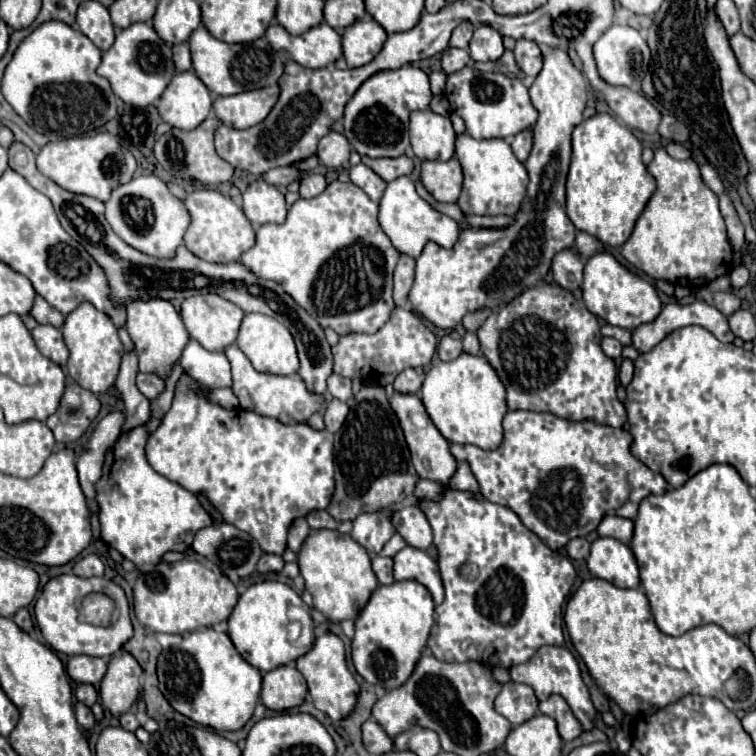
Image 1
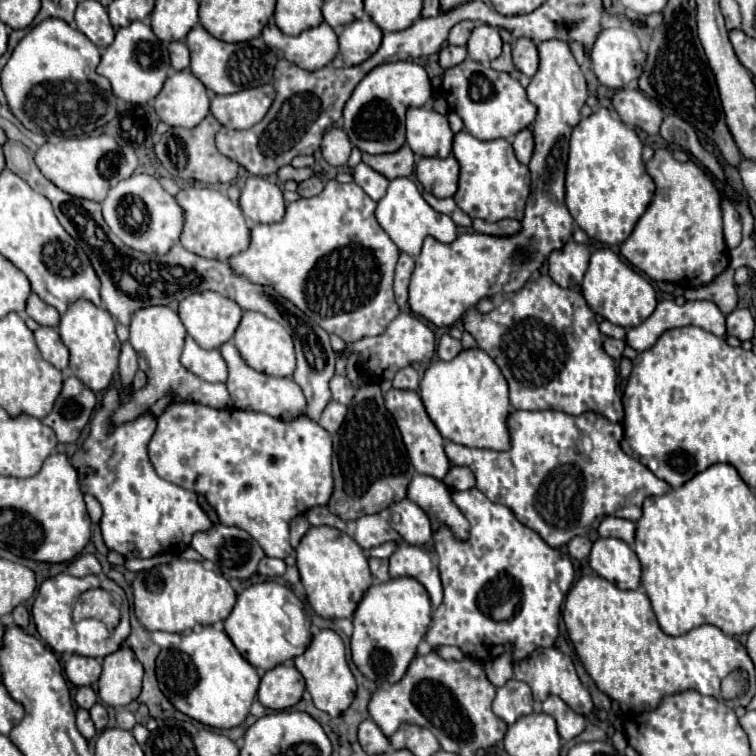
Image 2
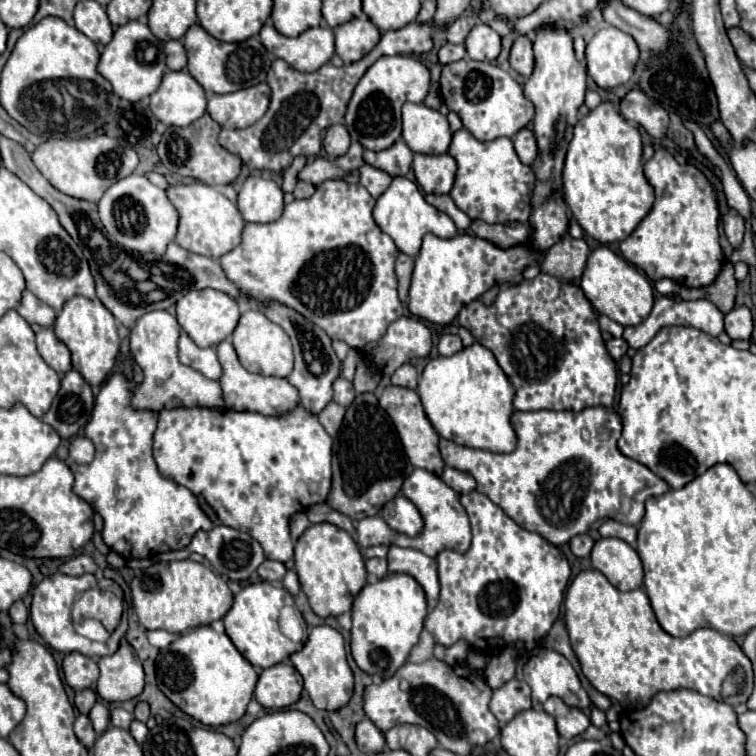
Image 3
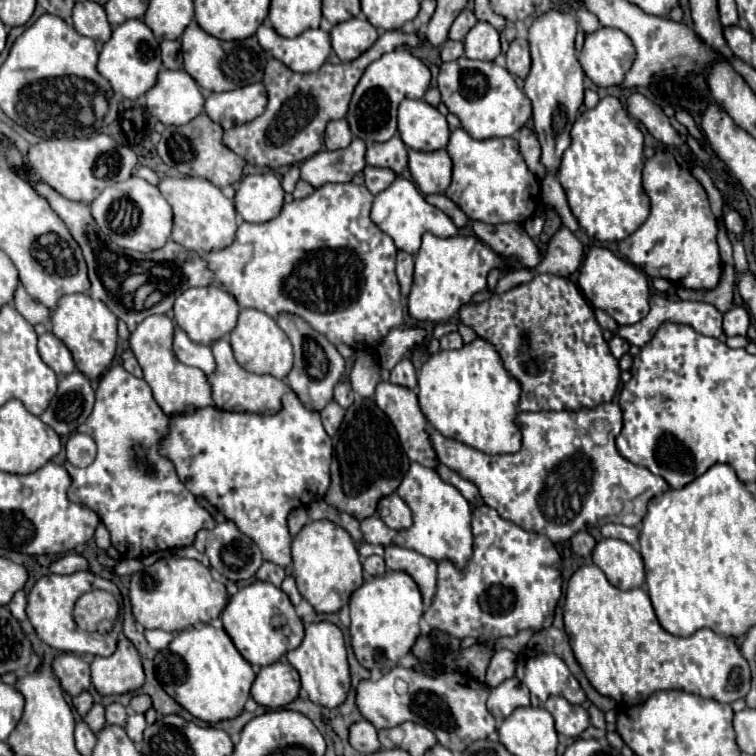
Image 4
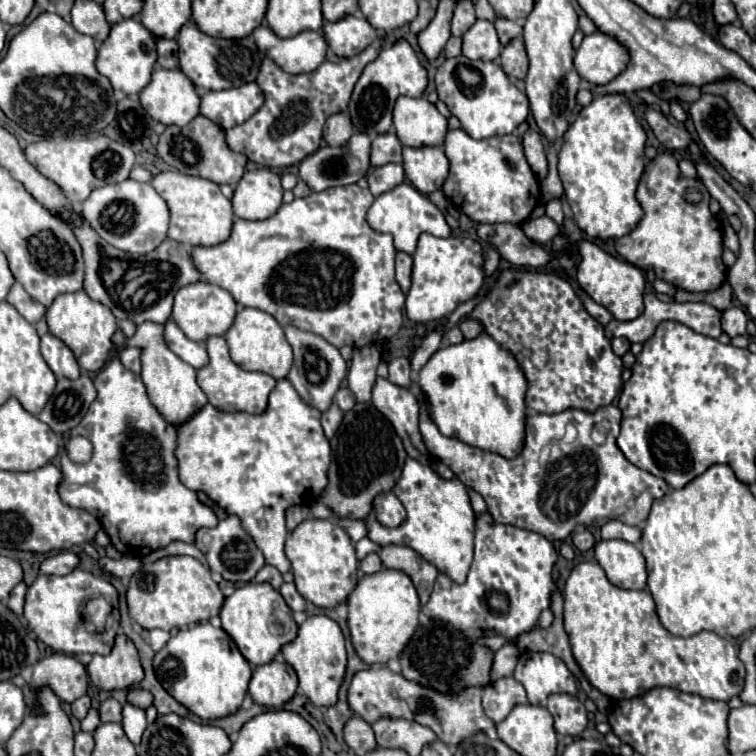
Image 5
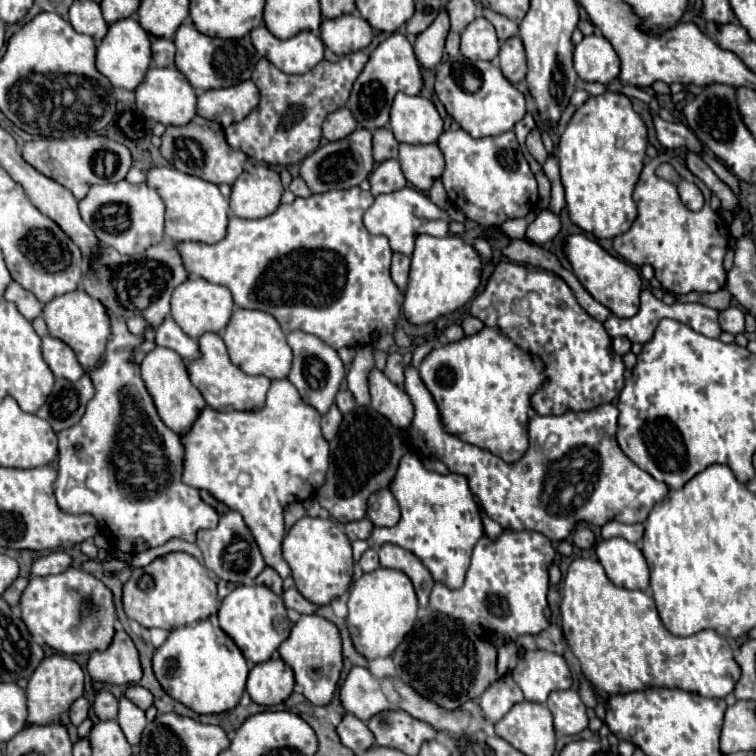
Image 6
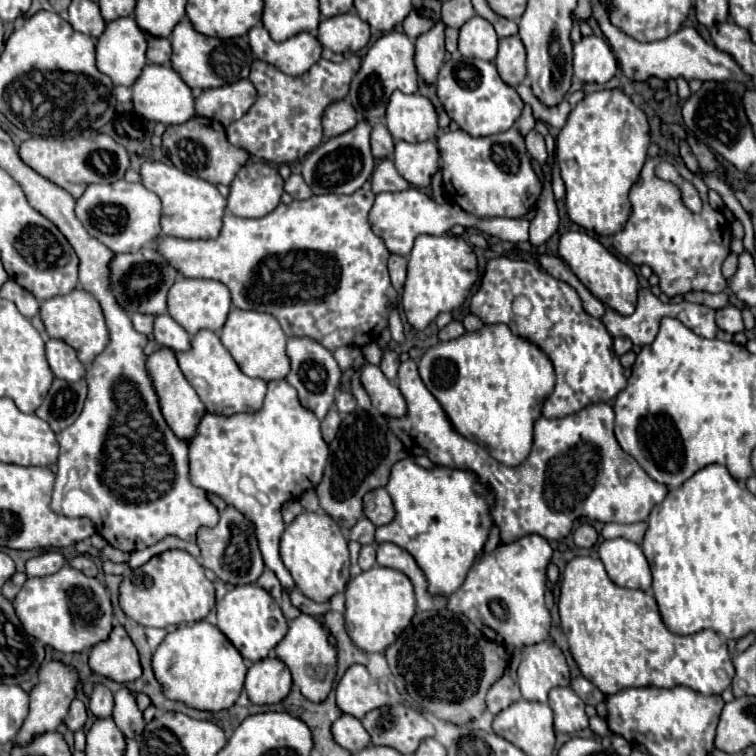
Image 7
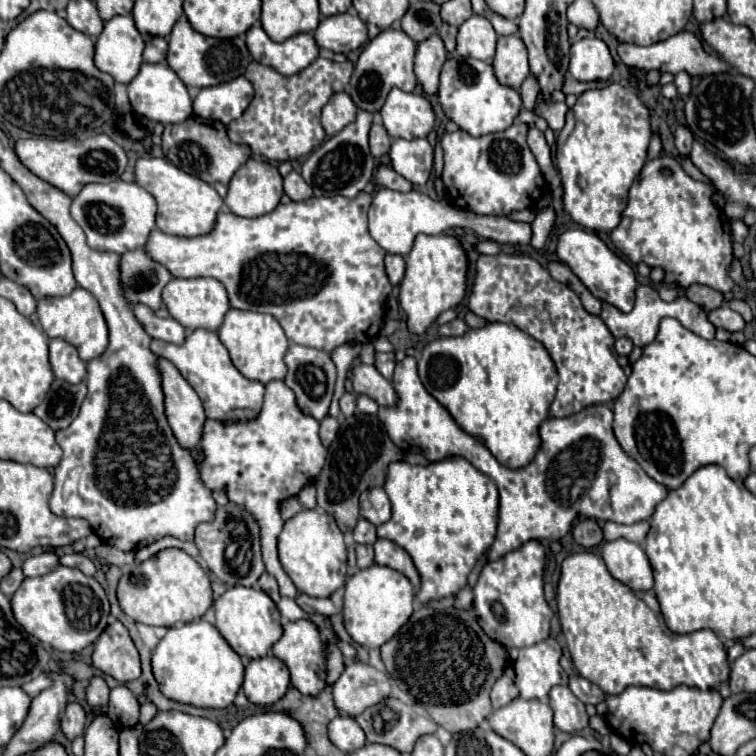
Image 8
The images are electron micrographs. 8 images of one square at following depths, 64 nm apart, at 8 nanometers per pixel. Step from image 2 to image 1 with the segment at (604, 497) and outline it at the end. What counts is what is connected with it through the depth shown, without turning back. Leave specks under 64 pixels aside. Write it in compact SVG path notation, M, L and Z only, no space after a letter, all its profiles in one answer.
M514 410L504 416L504 442L498 450L480 450L478 446L450 444L452 454L464 454L466 460L480 482L480 494L490 502L512 508L526 528L536 532L540 540L552 550L564 548L576 536L588 536L598 528L600 520L608 514L634 520L638 514L638 504L650 494L664 494L668 482L644 466L638 458L630 454L632 436L624 428L602 426L594 420L574 422L548 412Z

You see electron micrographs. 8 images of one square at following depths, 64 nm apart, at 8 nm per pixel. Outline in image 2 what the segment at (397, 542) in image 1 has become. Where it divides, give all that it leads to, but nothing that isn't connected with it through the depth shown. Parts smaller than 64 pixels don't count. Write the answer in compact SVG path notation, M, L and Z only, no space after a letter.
M386 542L386 544L378 546L378 548L372 548L368 552L368 556L372 556L372 558L388 558L394 550L396 550L396 544L394 542Z

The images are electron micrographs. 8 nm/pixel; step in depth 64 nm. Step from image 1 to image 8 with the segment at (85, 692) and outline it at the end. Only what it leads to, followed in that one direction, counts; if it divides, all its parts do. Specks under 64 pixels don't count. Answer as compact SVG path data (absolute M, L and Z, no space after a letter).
M78 702L68 704L66 714L62 718L62 732L68 740L74 740L76 736L84 734L84 722L86 722L86 714L82 710L82 706Z

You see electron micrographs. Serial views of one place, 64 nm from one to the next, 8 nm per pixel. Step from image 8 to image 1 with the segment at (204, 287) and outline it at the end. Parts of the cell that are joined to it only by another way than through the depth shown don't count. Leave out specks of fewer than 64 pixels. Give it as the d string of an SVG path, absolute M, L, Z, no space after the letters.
M198 294L198 296L186 298L182 302L180 316L184 320L184 326L186 326L188 334L190 334L190 338L198 340L200 346L204 346L206 350L222 352L226 346L234 344L244 312L240 310L240 306L236 306L234 302L228 302L228 300L220 298L218 294Z

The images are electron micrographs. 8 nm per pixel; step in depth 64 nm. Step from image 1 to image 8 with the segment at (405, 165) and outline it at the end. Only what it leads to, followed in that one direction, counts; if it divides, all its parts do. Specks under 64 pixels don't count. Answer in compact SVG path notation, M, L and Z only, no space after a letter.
M376 118L372 122L372 128L370 128L370 152L372 152L372 156L380 158L382 154L386 154L390 150L390 144L392 144L392 140L390 140L388 132L384 130L382 122Z

